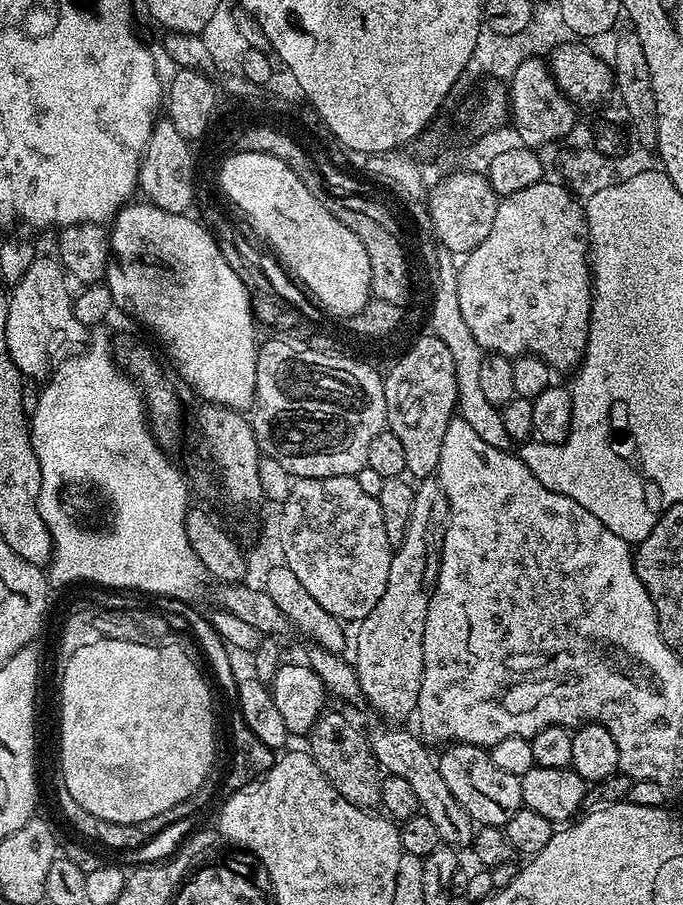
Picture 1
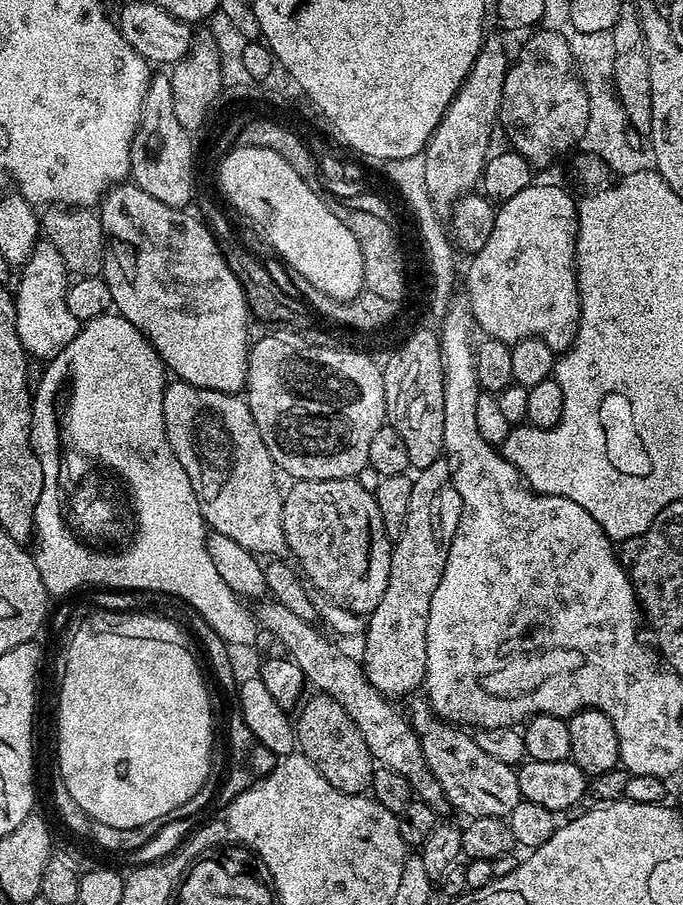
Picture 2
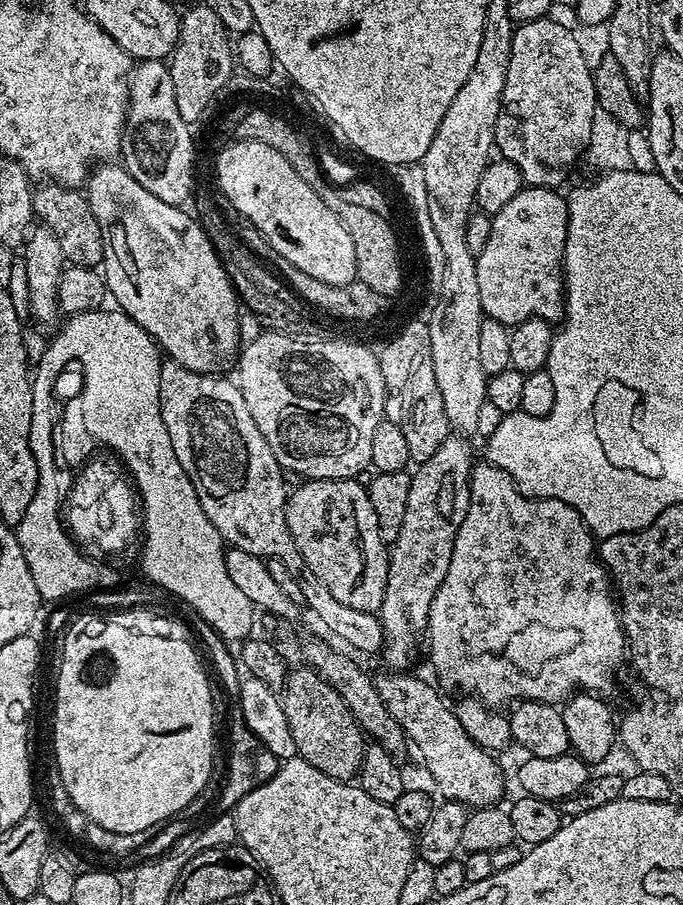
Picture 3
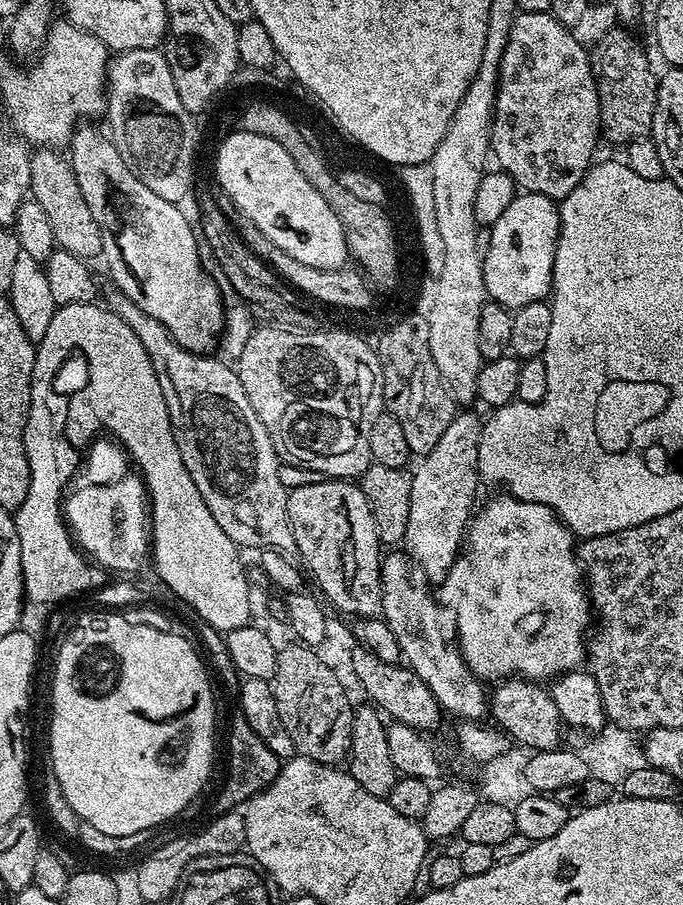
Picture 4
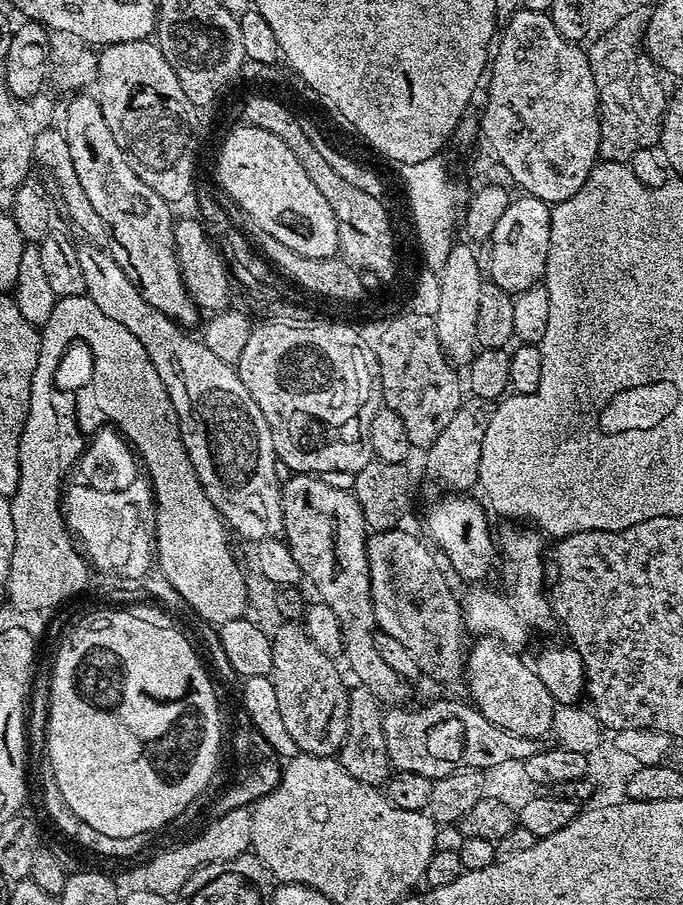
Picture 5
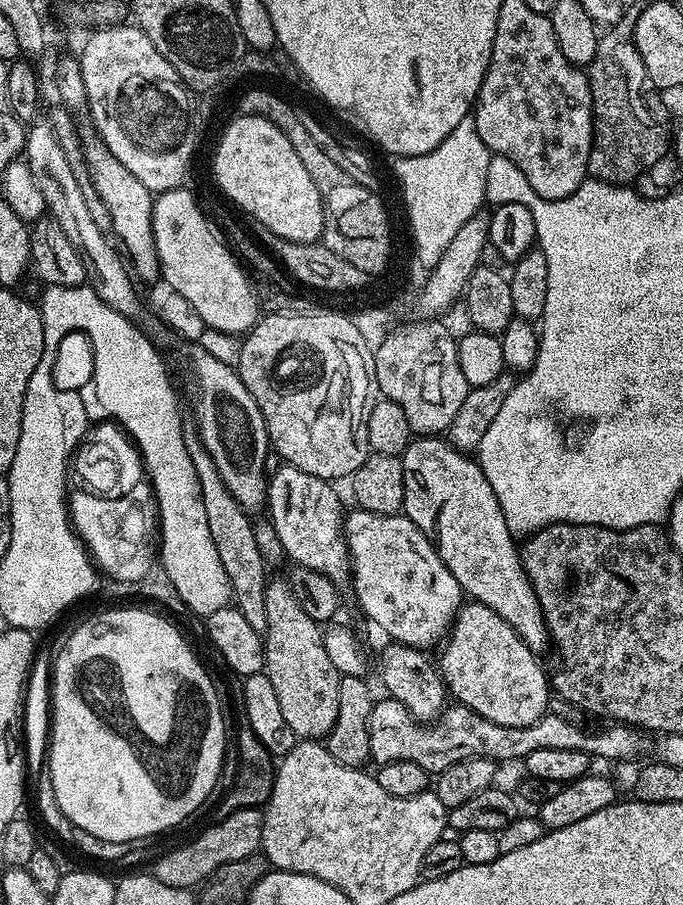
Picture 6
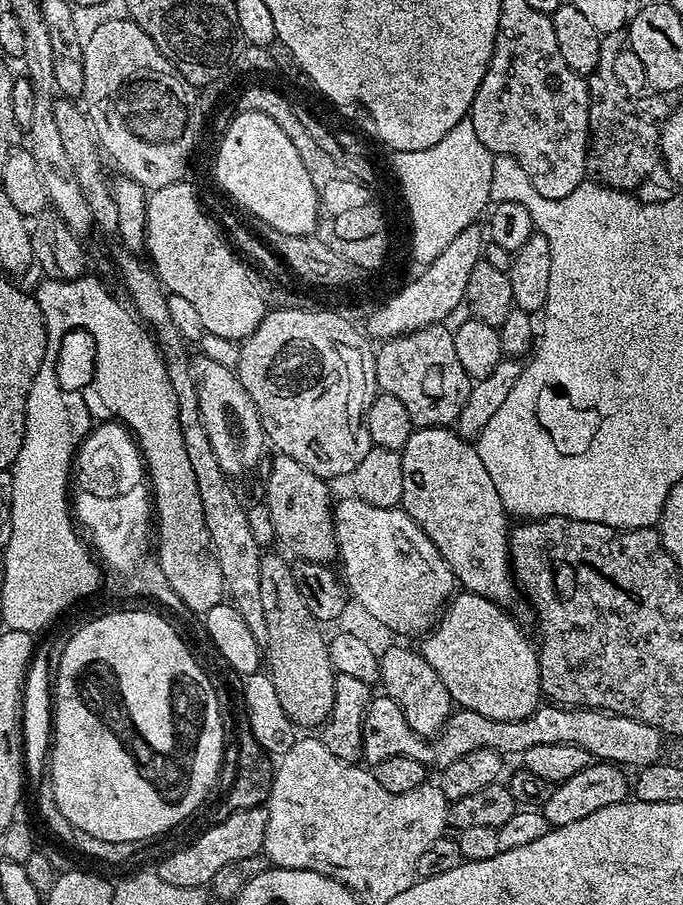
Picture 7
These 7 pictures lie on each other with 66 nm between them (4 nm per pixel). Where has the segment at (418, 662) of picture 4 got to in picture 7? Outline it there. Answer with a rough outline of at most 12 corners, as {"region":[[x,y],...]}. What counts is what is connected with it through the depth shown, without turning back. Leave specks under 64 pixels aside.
{"region":[[333,505],[353,601],[430,632],[456,588],[404,509]]}

